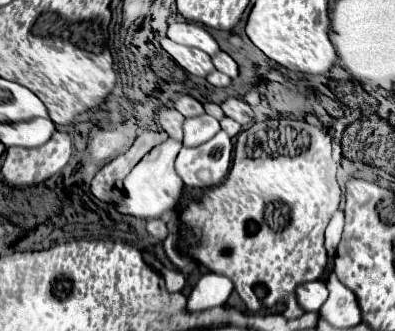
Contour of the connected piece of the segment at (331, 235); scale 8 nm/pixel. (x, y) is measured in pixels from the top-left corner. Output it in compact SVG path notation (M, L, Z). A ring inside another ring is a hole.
M338 210L332 216L332 220L330 220L328 228L326 228L326 242L324 242L324 246L326 246L326 252L330 258L333 258L336 254L336 248L338 248L340 236L342 236L342 228L344 228L344 214Z

